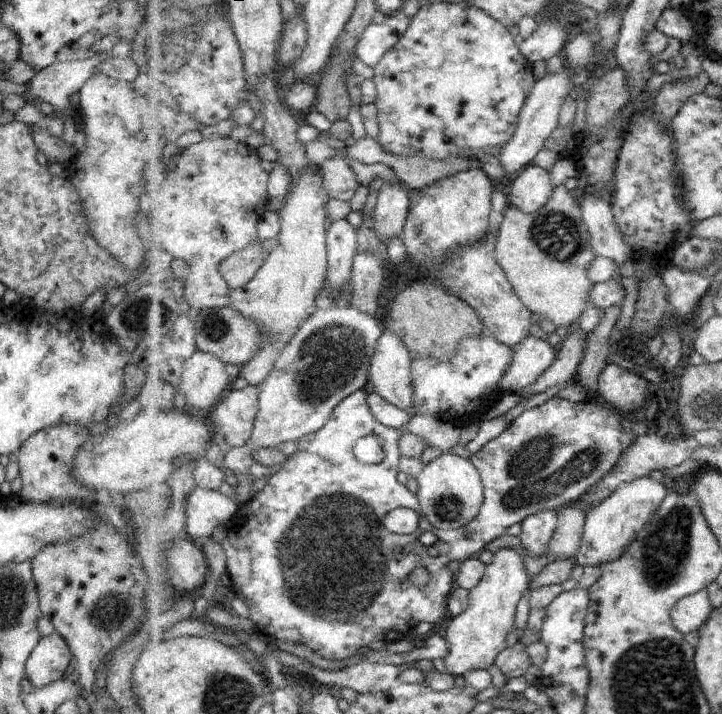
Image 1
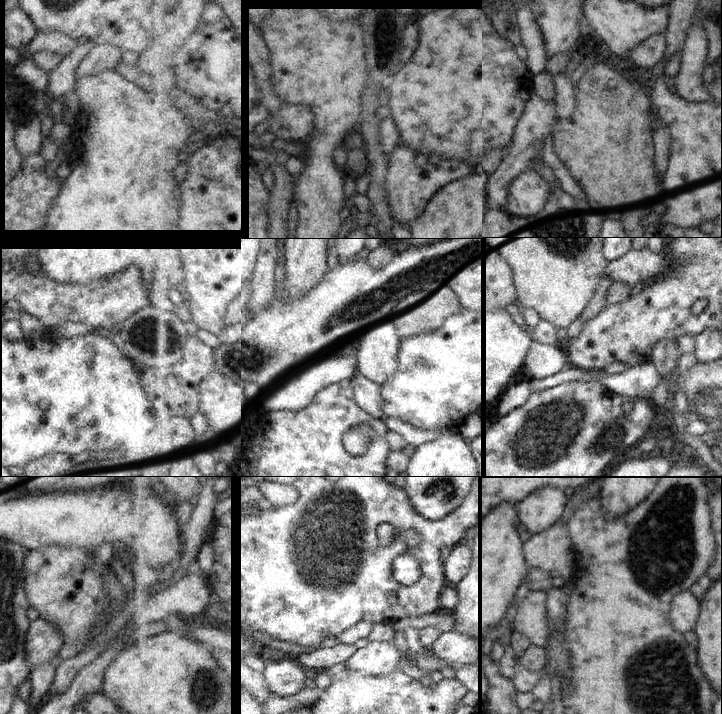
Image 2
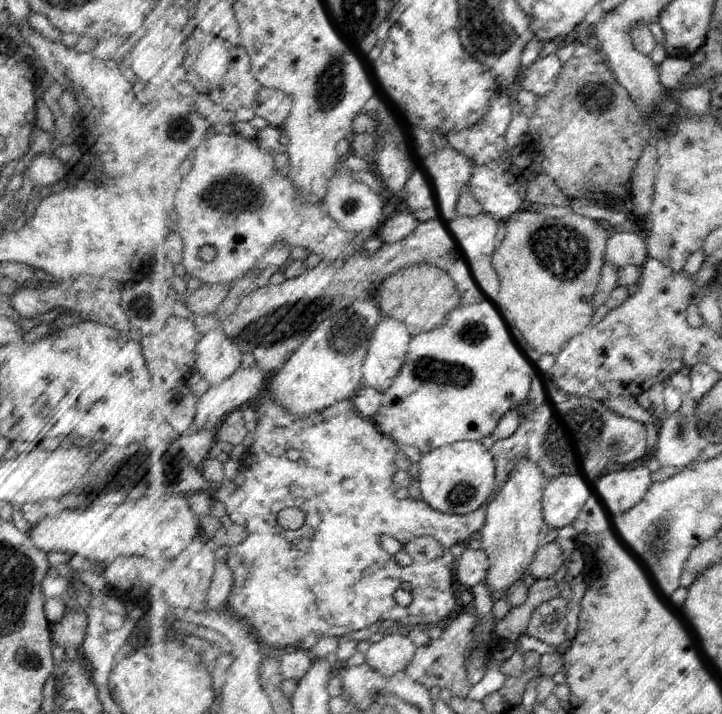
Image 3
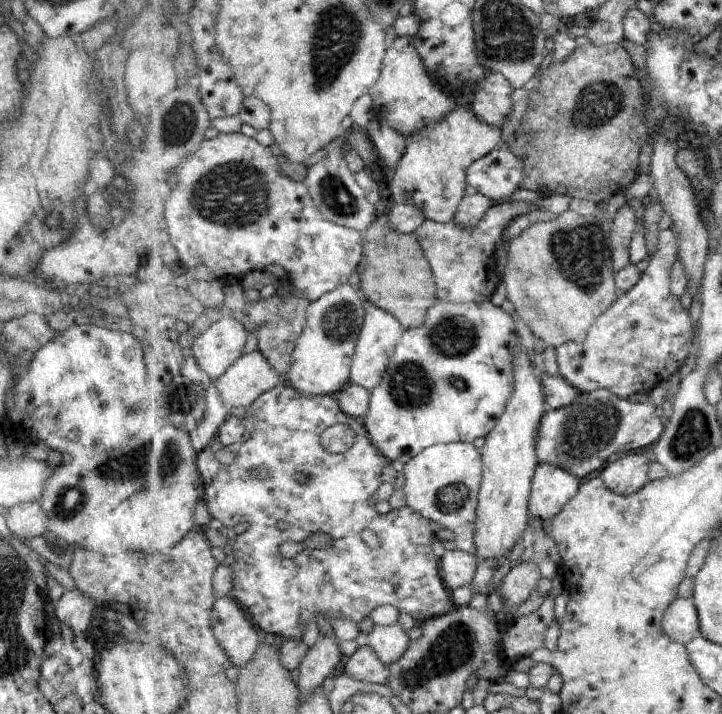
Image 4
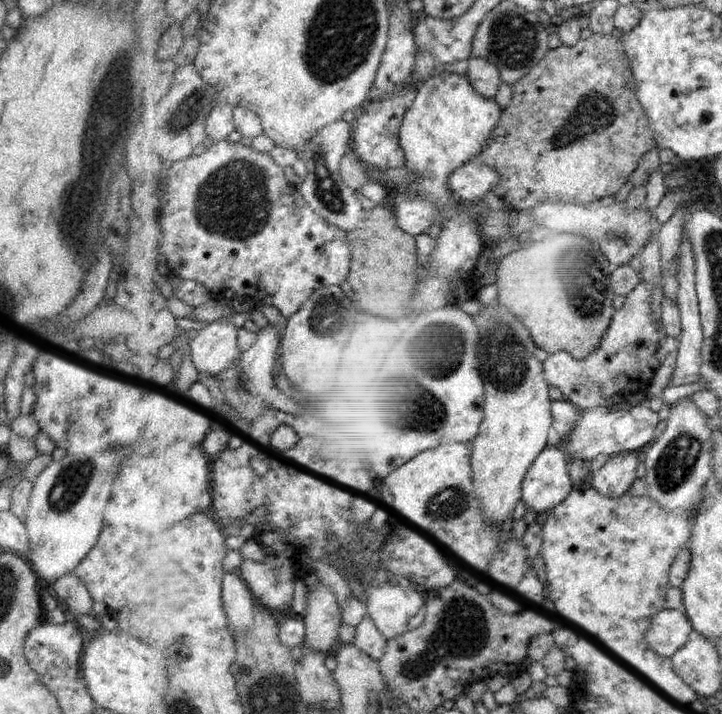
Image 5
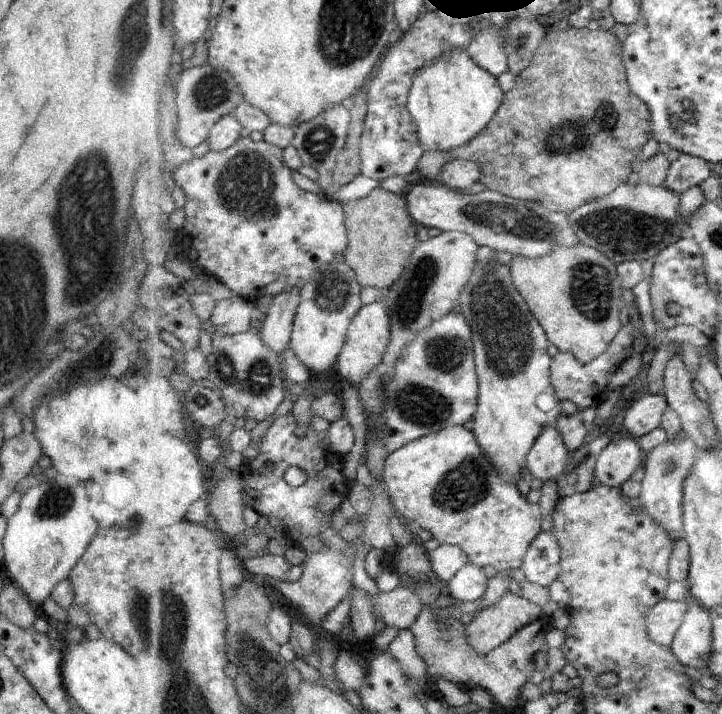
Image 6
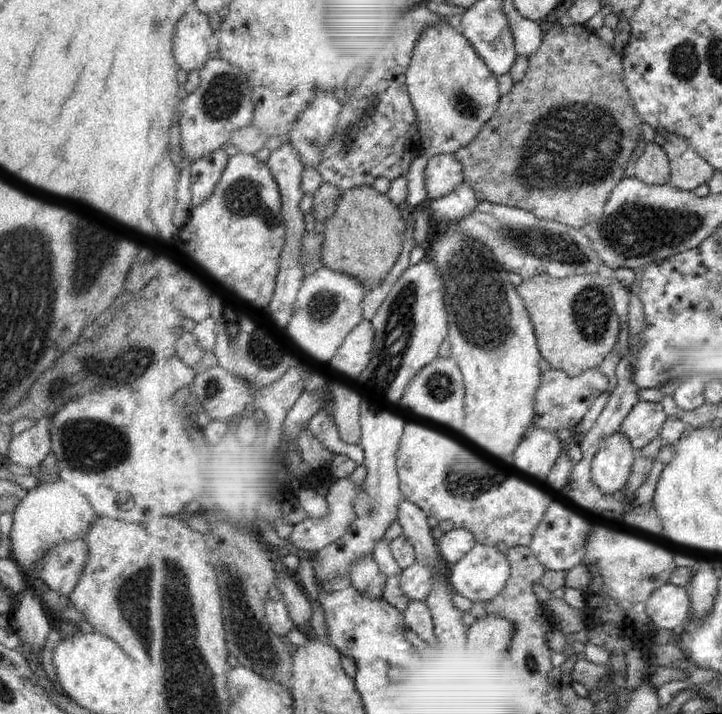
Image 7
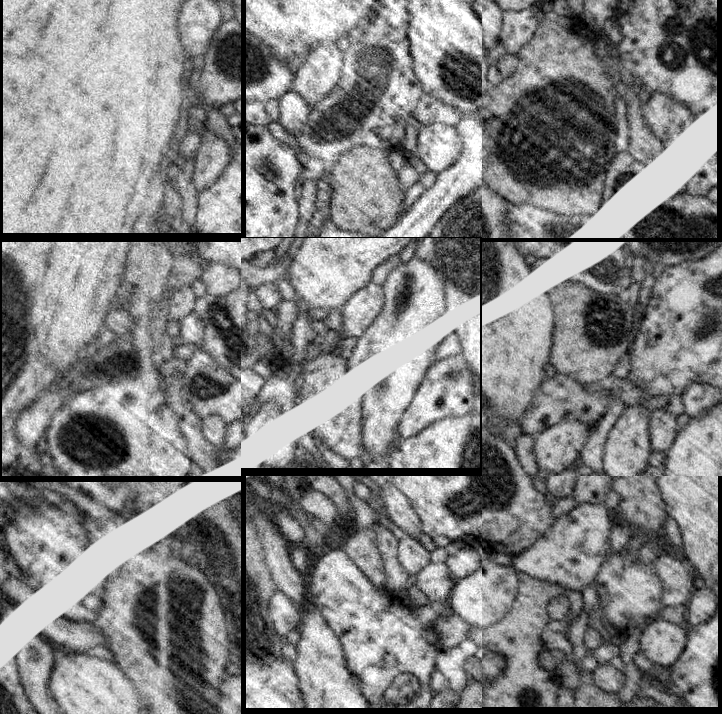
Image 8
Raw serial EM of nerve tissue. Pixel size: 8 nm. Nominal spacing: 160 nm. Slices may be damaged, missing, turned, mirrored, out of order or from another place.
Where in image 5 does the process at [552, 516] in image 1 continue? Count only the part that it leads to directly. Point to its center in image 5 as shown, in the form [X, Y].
[548, 485]

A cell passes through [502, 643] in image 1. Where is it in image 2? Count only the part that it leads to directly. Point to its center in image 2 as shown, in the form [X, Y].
[501, 566]

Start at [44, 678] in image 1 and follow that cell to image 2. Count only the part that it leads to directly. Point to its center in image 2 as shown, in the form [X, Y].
[42, 643]

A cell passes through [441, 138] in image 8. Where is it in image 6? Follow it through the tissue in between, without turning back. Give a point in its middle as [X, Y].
[460, 175]

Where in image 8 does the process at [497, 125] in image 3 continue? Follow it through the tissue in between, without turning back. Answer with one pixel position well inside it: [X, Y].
[482, 5]

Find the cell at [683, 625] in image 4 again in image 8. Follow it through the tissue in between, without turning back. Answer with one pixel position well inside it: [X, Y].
[664, 642]

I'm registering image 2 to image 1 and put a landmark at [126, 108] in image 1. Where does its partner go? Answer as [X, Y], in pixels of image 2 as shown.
[133, 106]

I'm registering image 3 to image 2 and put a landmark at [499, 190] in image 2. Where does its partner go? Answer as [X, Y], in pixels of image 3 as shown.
[484, 191]

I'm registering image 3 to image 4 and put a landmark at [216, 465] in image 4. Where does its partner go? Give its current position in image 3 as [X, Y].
[218, 464]

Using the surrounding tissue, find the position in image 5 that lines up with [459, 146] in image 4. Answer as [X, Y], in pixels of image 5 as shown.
[455, 152]

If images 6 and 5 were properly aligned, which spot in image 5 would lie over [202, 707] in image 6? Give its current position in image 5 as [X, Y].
[205, 702]

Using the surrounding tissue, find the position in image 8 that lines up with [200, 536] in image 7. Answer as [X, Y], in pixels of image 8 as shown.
[205, 559]

